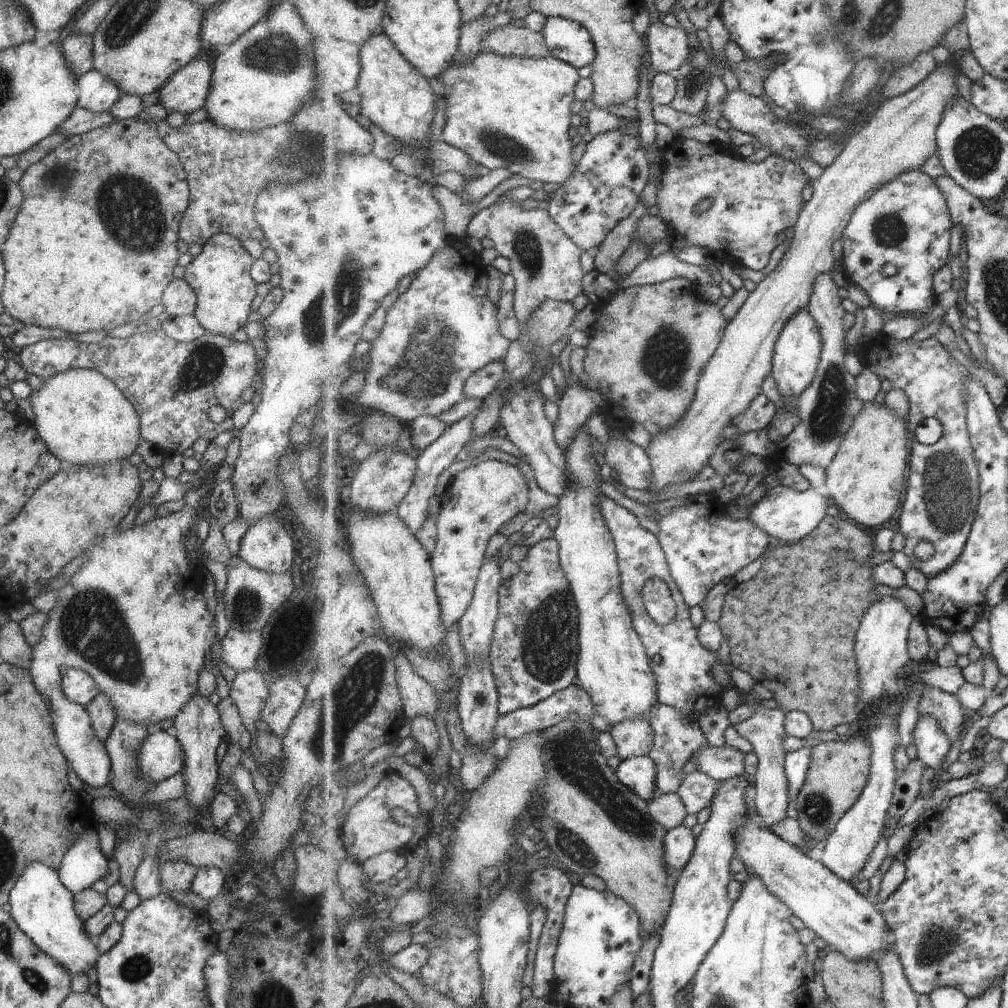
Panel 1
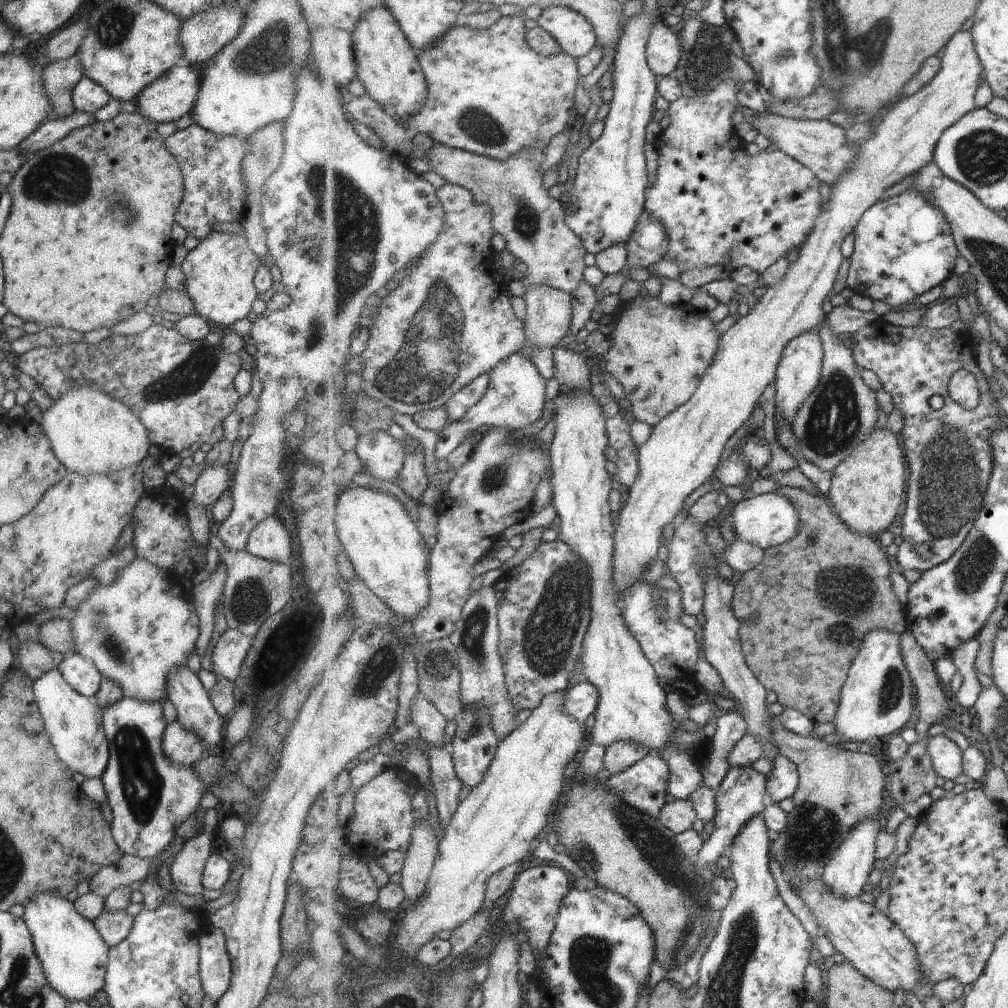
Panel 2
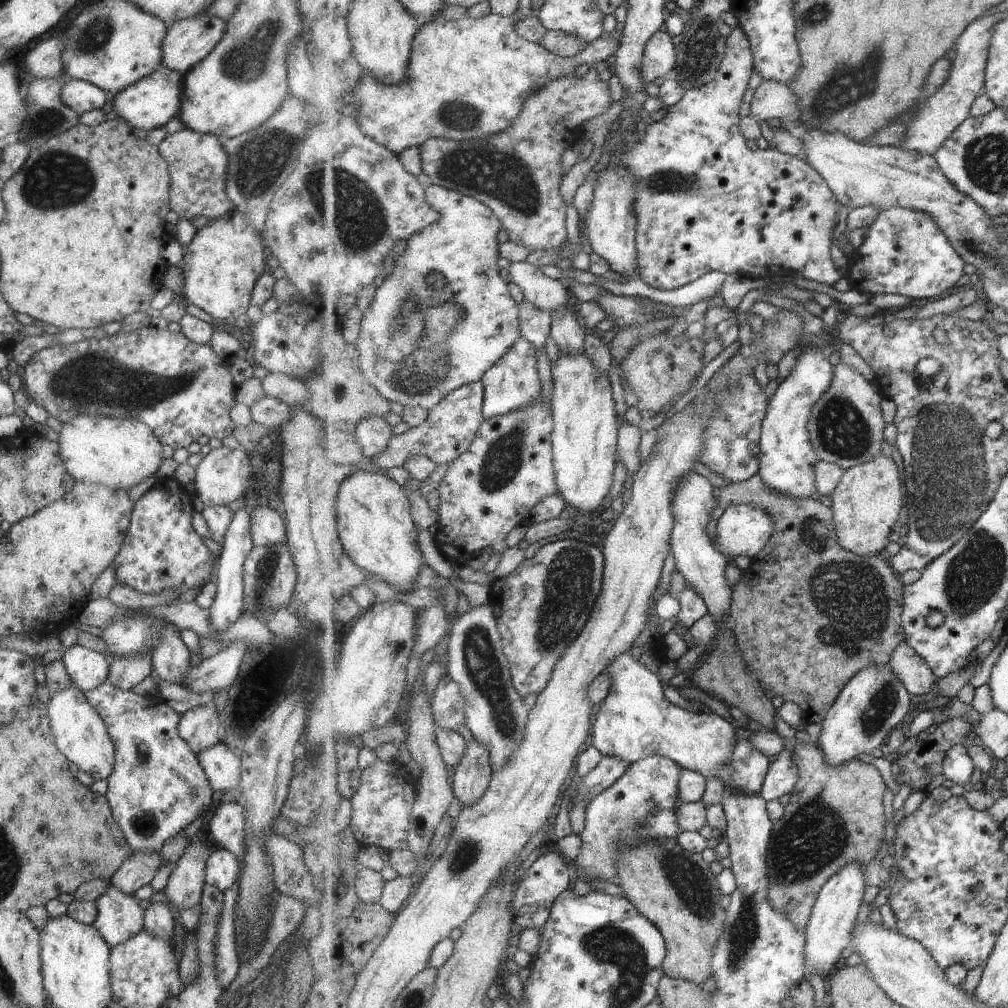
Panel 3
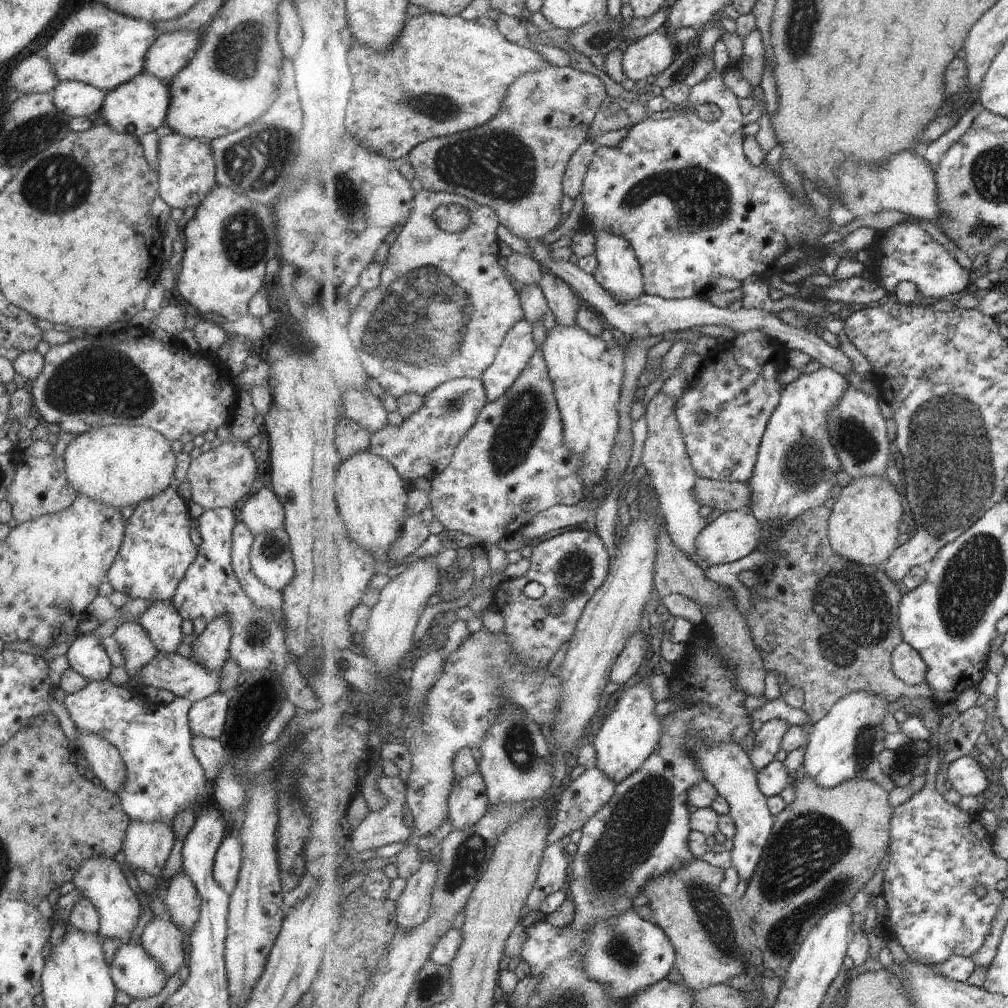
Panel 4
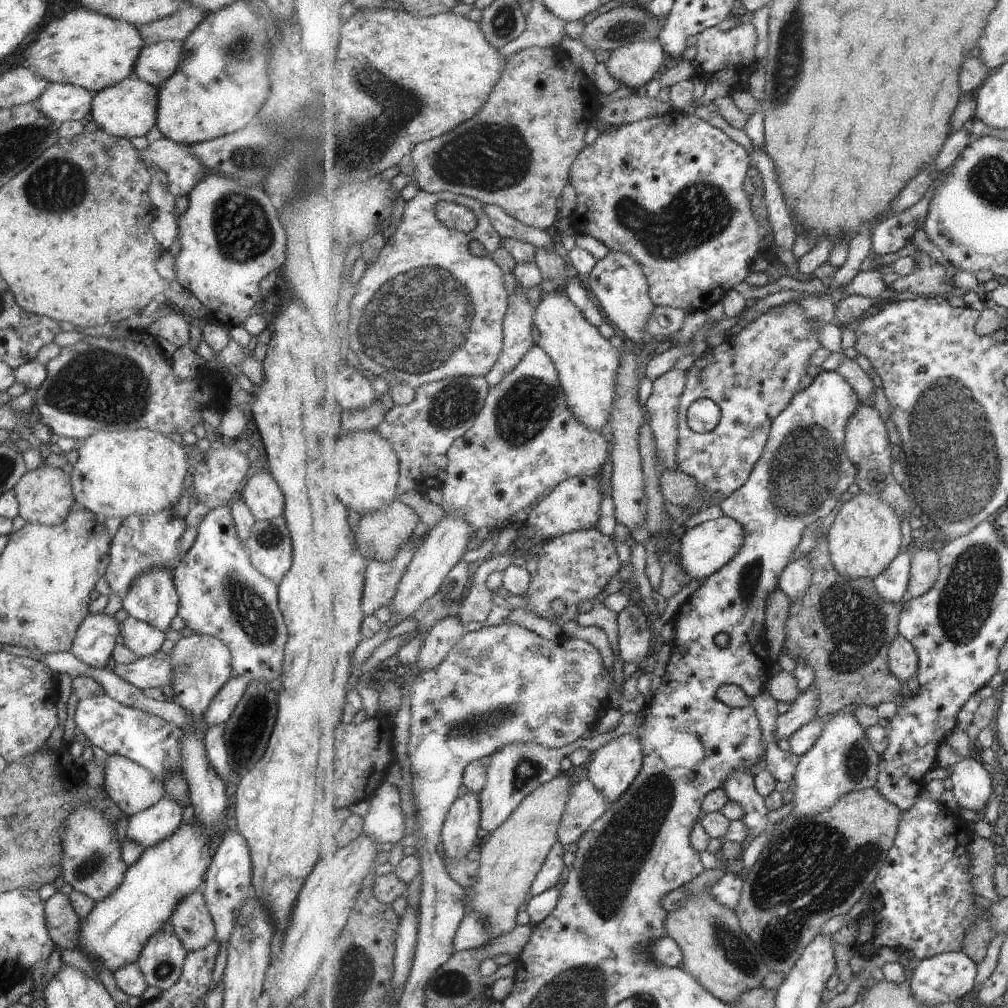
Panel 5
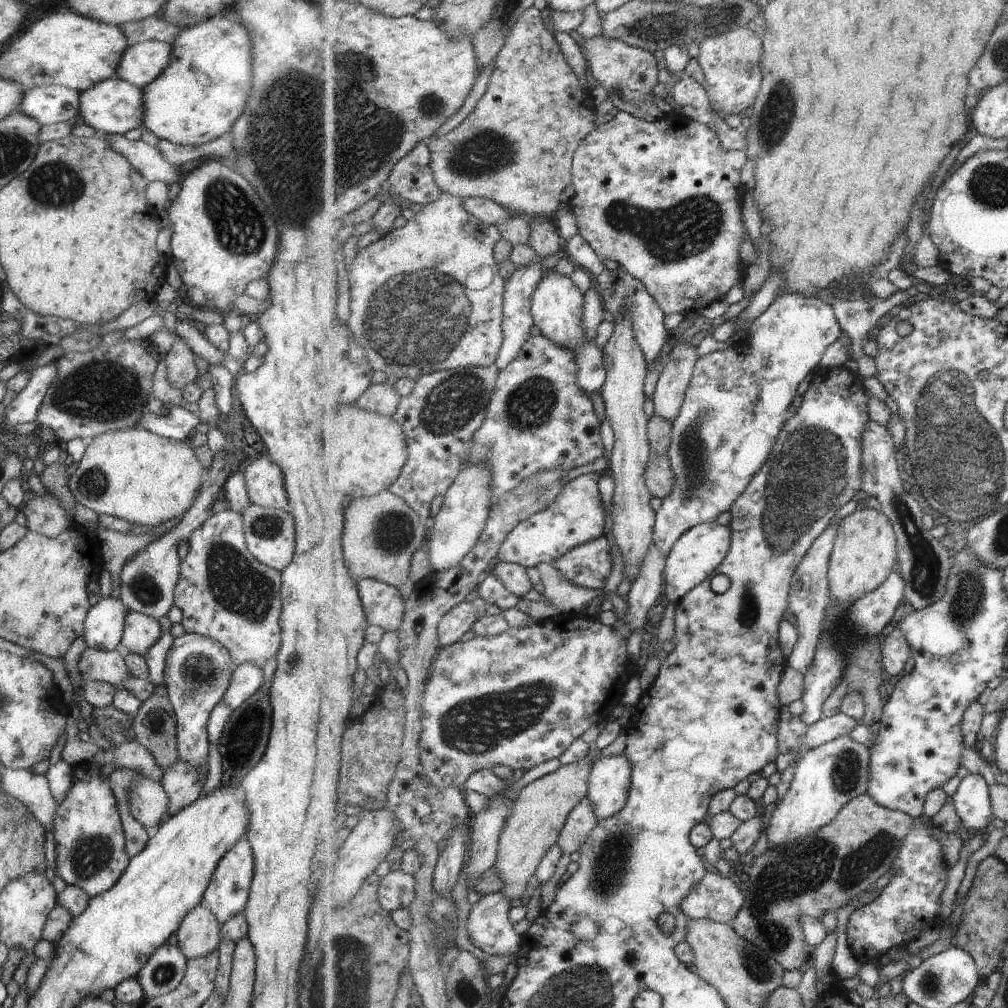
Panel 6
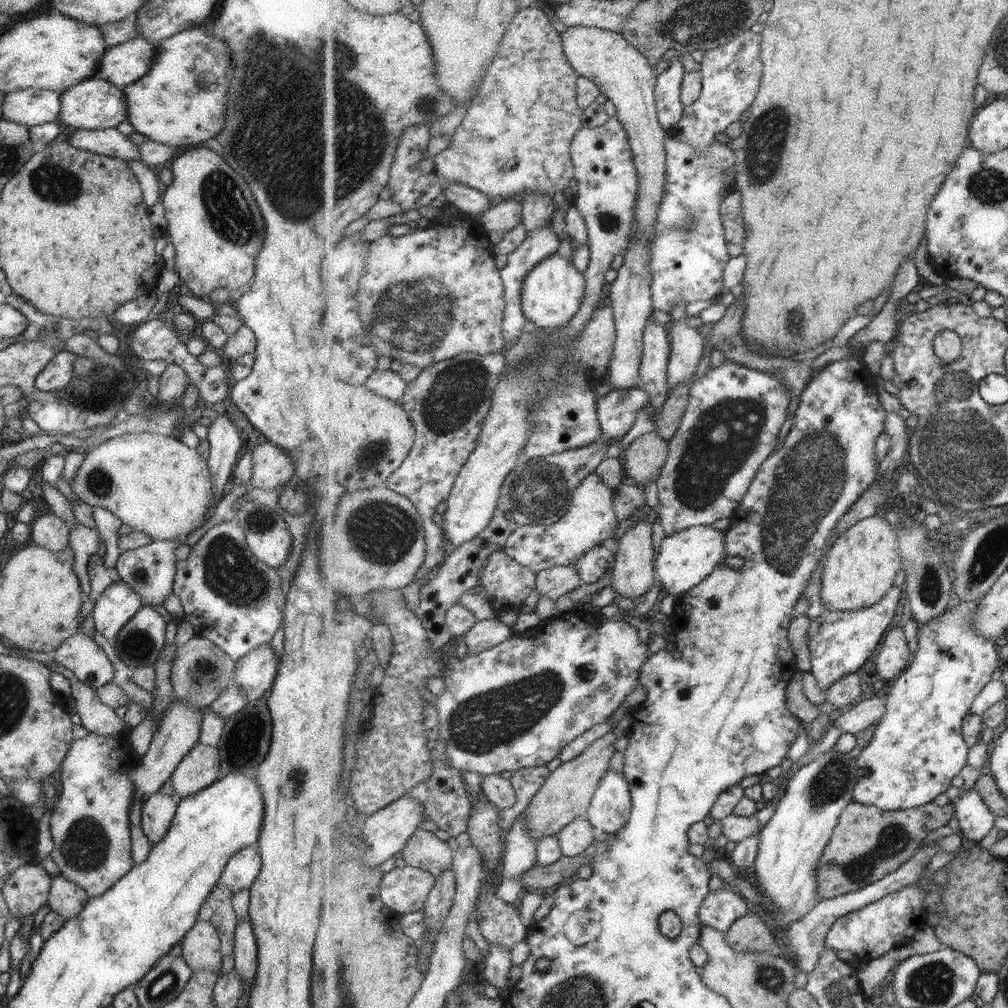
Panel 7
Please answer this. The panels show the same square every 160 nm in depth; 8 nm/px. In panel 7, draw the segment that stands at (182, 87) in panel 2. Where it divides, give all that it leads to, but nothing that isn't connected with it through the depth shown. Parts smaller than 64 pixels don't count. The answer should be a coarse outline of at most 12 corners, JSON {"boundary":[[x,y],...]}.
{"boundary":[[93,76],[59,95],[56,120],[108,129],[126,120],[122,89]]}

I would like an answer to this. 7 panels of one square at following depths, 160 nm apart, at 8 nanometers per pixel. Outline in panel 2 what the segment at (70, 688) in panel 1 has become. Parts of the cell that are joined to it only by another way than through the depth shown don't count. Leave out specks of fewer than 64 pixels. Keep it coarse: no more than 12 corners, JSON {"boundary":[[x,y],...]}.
{"boundary":[[79,653],[64,655],[55,666],[65,682],[91,698],[102,676]]}

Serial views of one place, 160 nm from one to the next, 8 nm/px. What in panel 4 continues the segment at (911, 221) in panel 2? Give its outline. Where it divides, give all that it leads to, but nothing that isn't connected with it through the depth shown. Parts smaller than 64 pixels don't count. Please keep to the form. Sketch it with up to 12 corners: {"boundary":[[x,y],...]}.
{"boundary":[[889,223],[867,266],[892,295],[903,281],[958,297],[969,271],[919,224]]}

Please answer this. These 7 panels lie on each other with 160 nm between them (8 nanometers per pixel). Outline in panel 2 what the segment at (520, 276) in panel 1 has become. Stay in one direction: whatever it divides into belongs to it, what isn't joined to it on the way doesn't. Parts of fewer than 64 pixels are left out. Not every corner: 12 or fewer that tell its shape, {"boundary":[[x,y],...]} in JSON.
{"boundary":[[436,143],[430,170],[493,209],[527,266],[510,296],[584,279],[583,241],[549,196],[543,156]]}

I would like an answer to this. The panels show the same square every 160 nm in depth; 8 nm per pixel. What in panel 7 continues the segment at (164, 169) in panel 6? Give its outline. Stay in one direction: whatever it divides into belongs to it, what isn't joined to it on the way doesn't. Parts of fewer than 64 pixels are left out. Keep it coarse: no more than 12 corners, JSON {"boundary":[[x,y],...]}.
{"boundary":[[75,129],[73,148],[140,161],[134,142],[108,129]]}

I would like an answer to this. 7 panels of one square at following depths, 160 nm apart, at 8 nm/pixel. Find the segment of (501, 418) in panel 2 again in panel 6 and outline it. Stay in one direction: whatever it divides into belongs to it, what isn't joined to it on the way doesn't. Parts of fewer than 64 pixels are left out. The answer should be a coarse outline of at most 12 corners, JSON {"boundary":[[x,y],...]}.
{"boundary":[[543,257],[506,280],[504,341],[496,365],[518,358],[535,325]]}

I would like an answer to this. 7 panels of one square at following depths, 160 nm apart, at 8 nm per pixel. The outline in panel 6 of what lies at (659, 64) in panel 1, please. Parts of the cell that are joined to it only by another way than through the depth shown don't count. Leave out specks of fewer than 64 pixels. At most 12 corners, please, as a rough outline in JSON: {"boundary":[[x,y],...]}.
{"boundary":[[603,34],[580,46],[608,94],[653,98],[652,52]]}

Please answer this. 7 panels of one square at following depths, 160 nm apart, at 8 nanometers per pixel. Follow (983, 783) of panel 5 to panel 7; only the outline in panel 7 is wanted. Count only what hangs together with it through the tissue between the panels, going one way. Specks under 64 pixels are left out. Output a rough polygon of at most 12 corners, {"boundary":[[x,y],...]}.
{"boundary":[[972,788],[955,802],[967,845],[995,826],[995,814]]}

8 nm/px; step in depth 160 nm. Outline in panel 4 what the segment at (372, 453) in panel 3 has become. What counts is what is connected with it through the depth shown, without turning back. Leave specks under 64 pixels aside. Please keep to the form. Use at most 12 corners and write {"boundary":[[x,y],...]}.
{"boundary":[[369,389],[343,393],[347,417],[371,434],[381,430],[389,414]]}

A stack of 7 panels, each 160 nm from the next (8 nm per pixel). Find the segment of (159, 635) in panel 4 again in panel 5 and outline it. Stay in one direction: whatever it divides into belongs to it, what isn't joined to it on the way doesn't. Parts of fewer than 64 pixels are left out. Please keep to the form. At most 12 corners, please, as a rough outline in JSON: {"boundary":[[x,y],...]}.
{"boundary":[[172,572],[131,579],[129,617],[165,633],[178,607]]}

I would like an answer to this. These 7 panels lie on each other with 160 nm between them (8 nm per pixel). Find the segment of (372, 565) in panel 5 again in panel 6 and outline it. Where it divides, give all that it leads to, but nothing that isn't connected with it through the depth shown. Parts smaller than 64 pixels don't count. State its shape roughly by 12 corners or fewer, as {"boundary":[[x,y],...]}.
{"boundary":[[373,579],[357,583],[369,624],[399,634],[406,600]]}

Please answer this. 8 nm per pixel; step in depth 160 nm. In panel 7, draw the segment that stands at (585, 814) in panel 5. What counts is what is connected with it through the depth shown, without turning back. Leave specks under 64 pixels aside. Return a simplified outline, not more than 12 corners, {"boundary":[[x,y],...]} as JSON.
{"boundary":[[587,818],[570,822],[558,834],[563,856],[578,857],[595,842]]}

